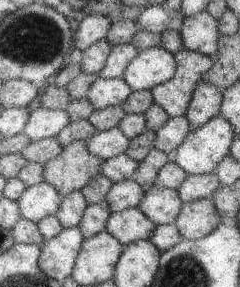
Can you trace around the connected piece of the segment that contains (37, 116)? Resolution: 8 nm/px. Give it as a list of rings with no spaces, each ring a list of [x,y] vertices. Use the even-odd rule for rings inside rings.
[[[39,106],[29,112],[27,123],[20,132],[30,141],[54,138],[69,122],[65,110],[50,110]]]

